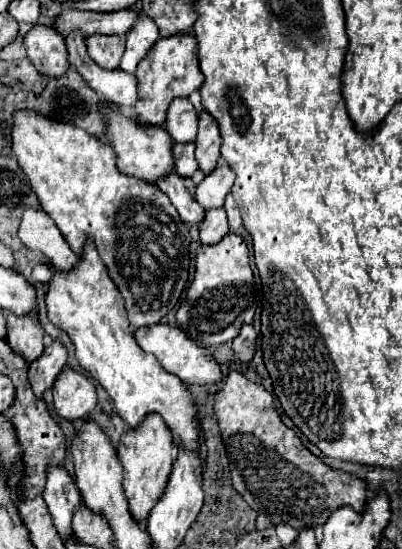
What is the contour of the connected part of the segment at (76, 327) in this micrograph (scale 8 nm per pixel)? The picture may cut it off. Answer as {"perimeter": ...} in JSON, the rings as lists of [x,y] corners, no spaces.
{"perimeter":[[[87,235],[73,269],[61,271],[55,265],[49,265],[49,269],[53,273],[47,281],[45,295],[49,321],[69,335],[75,345],[79,365],[103,385],[121,419],[127,421],[129,427],[135,427],[147,413],[161,413],[163,421],[177,435],[179,445],[199,449],[199,419],[195,417],[197,411],[191,395],[181,379],[175,375],[171,377],[163,371],[163,367],[159,367],[153,355],[145,355],[141,347],[137,347],[127,319],[125,301],[121,299],[117,287],[113,287],[113,281],[93,247],[93,239]]]}

